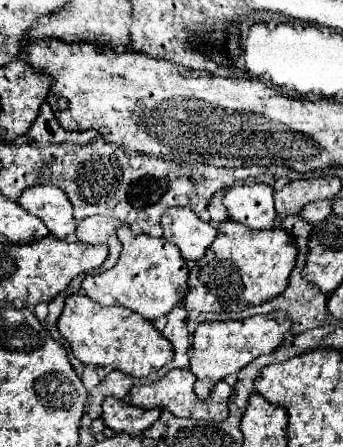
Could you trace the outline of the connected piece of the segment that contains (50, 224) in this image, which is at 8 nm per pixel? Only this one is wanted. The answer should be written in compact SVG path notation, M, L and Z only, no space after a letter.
M31 186L17 200L27 212L41 218L55 238L75 234L73 206L63 190L55 186Z

